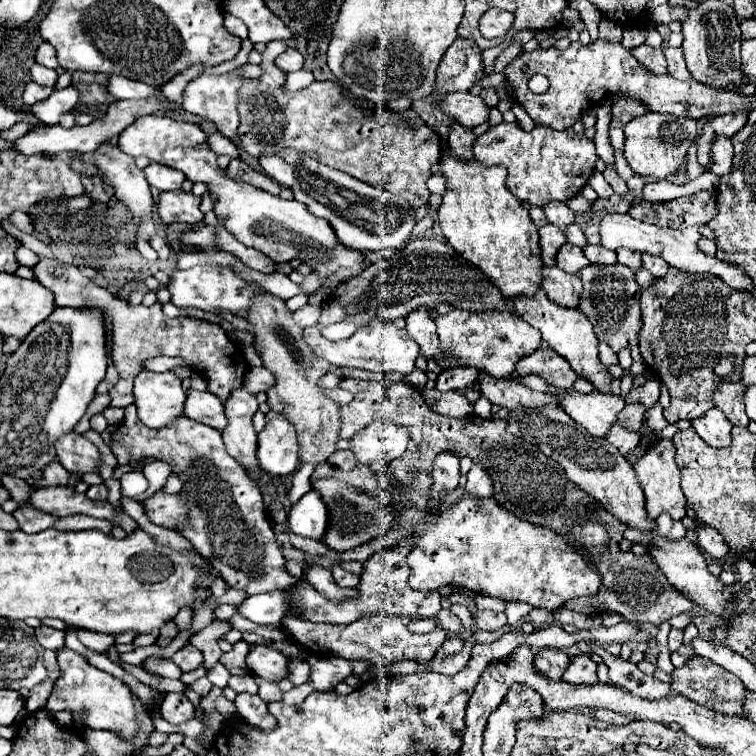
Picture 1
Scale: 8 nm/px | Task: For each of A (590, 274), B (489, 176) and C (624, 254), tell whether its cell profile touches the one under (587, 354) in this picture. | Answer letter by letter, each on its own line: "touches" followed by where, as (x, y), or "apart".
A: touches (590, 322)
B: touches (524, 294)
C: apart

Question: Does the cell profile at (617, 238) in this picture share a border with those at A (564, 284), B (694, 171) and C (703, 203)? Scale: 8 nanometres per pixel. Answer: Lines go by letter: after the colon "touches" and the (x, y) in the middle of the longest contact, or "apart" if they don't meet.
A: apart
B: apart
C: touches (658, 225)

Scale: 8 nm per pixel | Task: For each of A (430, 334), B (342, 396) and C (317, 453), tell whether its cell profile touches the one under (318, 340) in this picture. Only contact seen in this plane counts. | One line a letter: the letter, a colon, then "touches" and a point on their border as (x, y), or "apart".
A: touches (413, 339)
B: apart
C: touches (313, 350)

